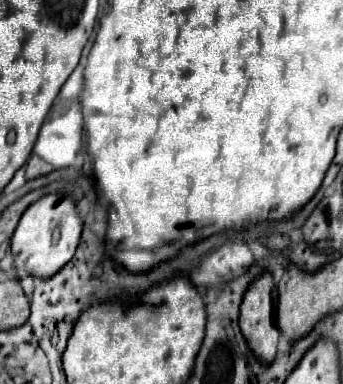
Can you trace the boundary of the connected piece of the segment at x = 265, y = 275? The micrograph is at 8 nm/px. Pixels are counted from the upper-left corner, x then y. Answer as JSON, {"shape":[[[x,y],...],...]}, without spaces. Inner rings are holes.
{"shape":[[[269,270],[261,272],[247,288],[241,302],[239,326],[251,350],[263,362],[273,362],[281,330],[275,324],[275,284]]]}

